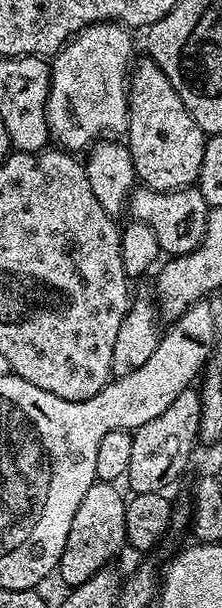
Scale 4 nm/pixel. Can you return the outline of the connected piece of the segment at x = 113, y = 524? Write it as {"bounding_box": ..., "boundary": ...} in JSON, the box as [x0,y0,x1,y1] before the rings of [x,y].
{"bounding_box":[57,482,127,586],"boundary":[[[97,482],[85,490],[77,514],[73,514],[73,526],[69,526],[69,538],[65,538],[65,550],[59,559],[57,576],[74,586],[93,578],[102,568],[108,567],[111,560],[127,544],[125,534],[125,510],[127,500],[118,492],[115,484]]]}

